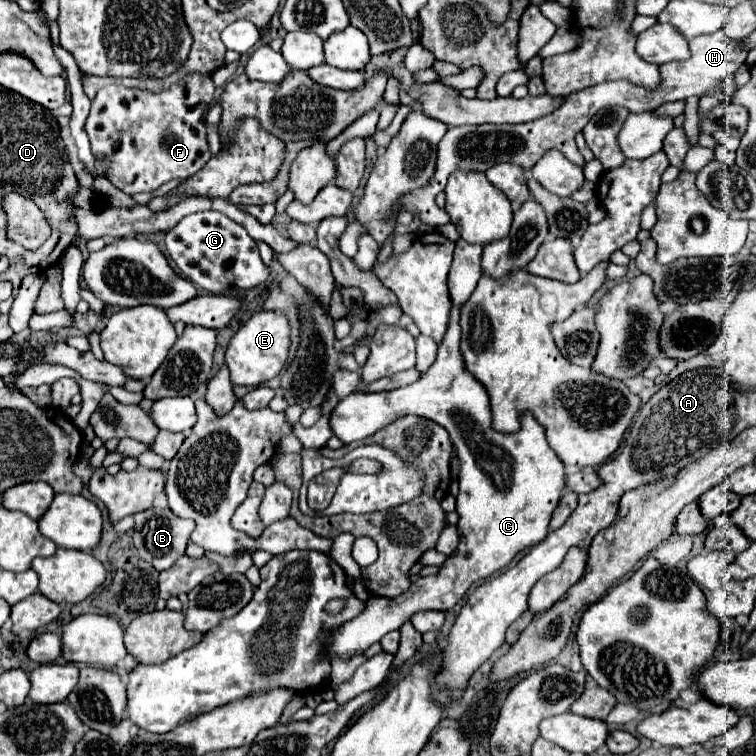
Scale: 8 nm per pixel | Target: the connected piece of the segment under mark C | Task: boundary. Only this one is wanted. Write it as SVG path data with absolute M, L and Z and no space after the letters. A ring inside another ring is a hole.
M464 240L456 242L454 262L448 276L448 288L454 308L448 334L444 336L438 348L436 362L428 368L428 372L414 384L396 388L392 392L352 392L342 398L332 410L332 432L344 444L368 438L382 426L406 414L424 416L448 430L450 440L456 448L456 456L460 460L460 494L456 496L456 512L460 514L460 546L440 568L438 576L420 578L404 594L392 600L372 596L360 616L336 628L332 642L328 642L328 662L332 662L334 656L338 656L340 660L350 660L358 652L364 654L388 632L400 630L400 626L420 610L452 610L474 582L506 568L518 552L542 542L548 536L552 512L560 504L562 492L566 490L564 464L548 446L544 428L536 422L536 418L524 412L520 414L520 430L516 434L500 434L492 428L488 390L484 390L484 384L476 382L476 378L466 372L464 358L460 354L458 306L470 298L482 276L480 254L482 246Z

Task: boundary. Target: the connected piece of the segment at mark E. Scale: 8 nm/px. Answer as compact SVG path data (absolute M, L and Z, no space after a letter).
M258 312L254 314L244 326L238 328L238 332L230 338L230 344L226 348L226 366L230 370L230 380L234 386L260 386L274 376L280 374L280 370L286 364L288 358L288 346L290 346L290 326L282 312Z

